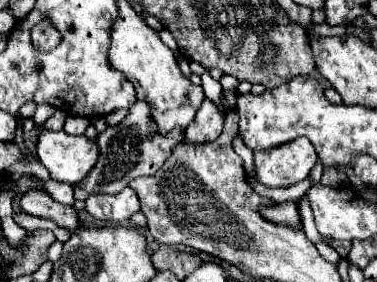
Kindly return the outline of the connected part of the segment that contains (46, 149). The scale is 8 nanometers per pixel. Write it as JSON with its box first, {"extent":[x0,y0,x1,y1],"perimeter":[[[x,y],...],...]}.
{"extent":[36,129,100,185],"perimeter":[[[44,129],[38,137],[36,155],[54,181],[74,185],[80,183],[96,165],[100,147],[96,139],[88,139],[86,135]]]}

